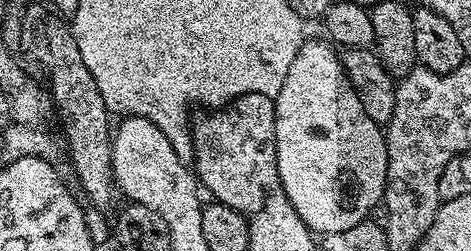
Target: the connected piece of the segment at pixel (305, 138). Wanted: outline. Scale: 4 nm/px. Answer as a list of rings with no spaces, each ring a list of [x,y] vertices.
[[[305,40],[303,47],[298,51],[298,55],[294,55],[294,63],[290,66],[286,79],[282,79],[282,91],[278,91],[278,95],[274,98],[276,103],[276,158],[278,159],[278,175],[282,179],[282,187],[286,191],[286,199],[290,199],[290,203],[294,203],[294,211],[298,211],[302,223],[306,223],[306,227],[316,235],[347,231],[350,227],[354,227],[355,224],[369,220],[371,213],[368,212],[375,205],[377,208],[383,202],[384,188],[386,187],[386,171],[388,170],[388,139],[385,130],[378,123],[374,123],[374,119],[370,119],[370,115],[366,115],[366,107],[362,107],[362,103],[350,83],[348,72],[344,70],[341,54],[327,40],[324,41]]]

